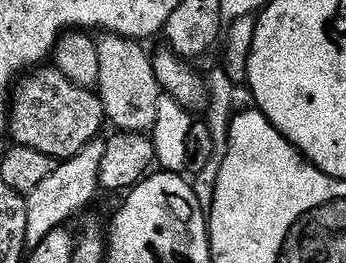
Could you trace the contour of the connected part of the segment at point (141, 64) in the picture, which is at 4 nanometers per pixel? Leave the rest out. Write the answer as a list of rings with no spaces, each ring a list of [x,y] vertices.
[[[102,33],[97,38],[99,48],[99,80],[95,90],[101,95],[106,119],[114,122],[118,131],[127,134],[148,135],[158,122],[157,111],[163,95],[155,76],[150,51],[145,51],[140,41],[118,34]]]

